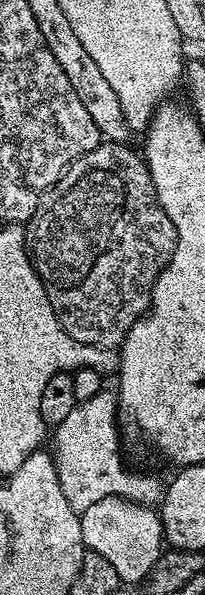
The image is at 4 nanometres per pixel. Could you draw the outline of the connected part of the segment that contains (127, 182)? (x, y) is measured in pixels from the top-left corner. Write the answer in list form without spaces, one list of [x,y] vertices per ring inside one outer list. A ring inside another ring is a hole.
[[[102,141],[95,149],[84,151],[65,170],[59,182],[42,195],[37,212],[34,213],[27,227],[27,250],[32,258],[33,268],[37,270],[37,276],[41,278],[45,292],[49,294],[51,309],[55,309],[55,317],[59,321],[59,325],[63,325],[63,329],[68,335],[75,337],[75,341],[83,341],[83,345],[95,345],[110,349],[120,348],[121,344],[125,342],[127,333],[150,310],[153,301],[153,286],[157,283],[162,269],[169,264],[169,258],[177,248],[175,225],[171,221],[171,217],[167,217],[167,213],[155,193],[149,166],[146,165],[144,158],[138,152],[136,155],[131,148],[125,146],[129,145],[121,141]]]

